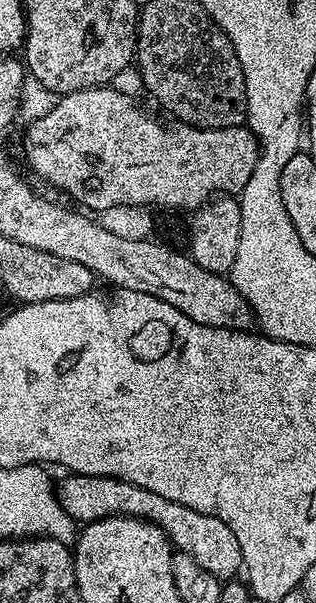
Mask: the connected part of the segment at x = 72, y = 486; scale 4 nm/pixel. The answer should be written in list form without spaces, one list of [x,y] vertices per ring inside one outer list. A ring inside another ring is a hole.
[[[98,475],[64,476],[62,483],[56,484],[55,490],[59,505],[74,521],[82,524],[94,523],[96,519],[106,519],[112,515],[130,515],[136,519],[145,519],[163,529],[166,539],[177,551],[187,553],[187,557],[195,557],[207,573],[217,579],[229,581],[238,570],[242,570],[239,541],[235,541],[235,533],[223,521],[211,517],[207,513],[195,513],[195,509],[187,509],[187,505],[179,505],[179,501],[167,501],[167,497],[159,497],[159,493],[151,493],[151,489],[143,489],[134,483],[112,477]]]

